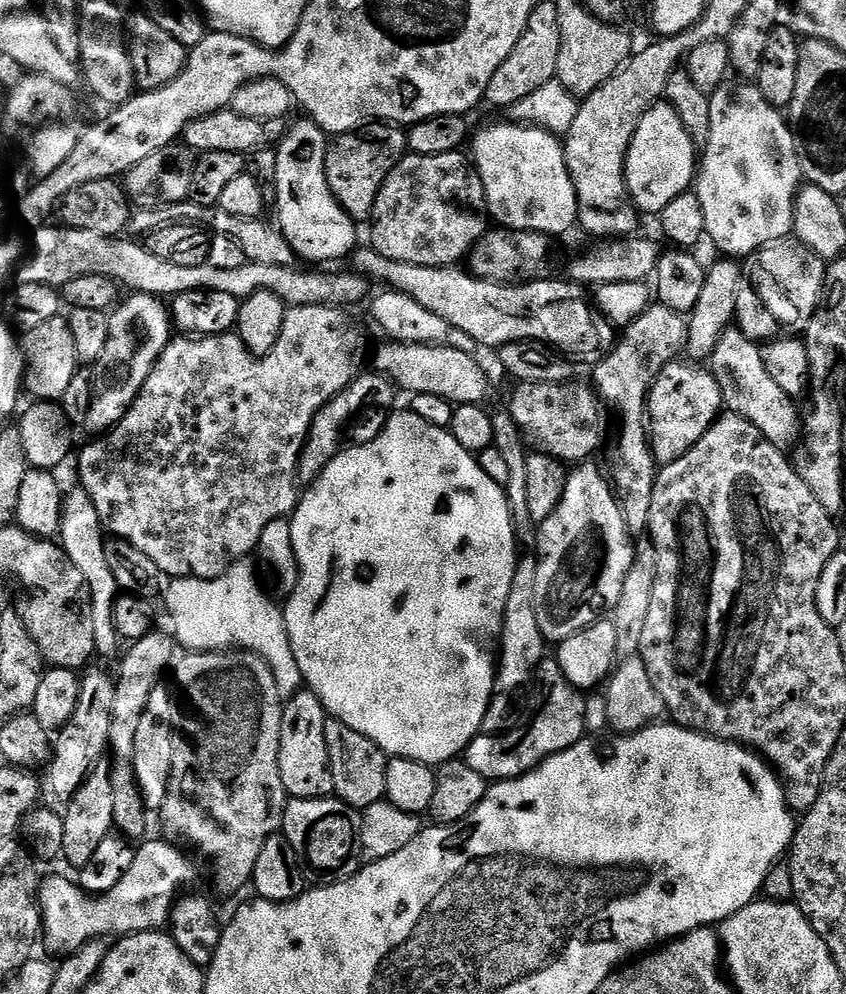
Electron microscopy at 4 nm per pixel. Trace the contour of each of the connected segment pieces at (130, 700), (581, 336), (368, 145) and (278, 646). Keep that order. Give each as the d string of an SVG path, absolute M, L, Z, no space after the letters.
M153 630L146 633L142 638L131 641L127 645L128 653L126 653L126 648L123 655L119 657L119 660L121 659L120 669L114 672L114 706L110 710L110 732L108 734L110 756L113 756L113 760L110 760L114 800L112 822L115 831L128 838L142 835L144 827L148 824L149 813L144 807L144 799L136 786L136 779L132 770L134 730L138 730L138 718L142 716L146 705L150 703L152 691L161 681L159 680L160 675L164 671L164 675L169 671L174 660L174 655L172 656L173 637L167 631L164 632Z
M370 246L357 247L351 260L351 267L361 276L372 282L377 280L385 289L408 295L423 309L444 318L454 330L468 334L481 349L499 350L510 342L534 340L555 348L577 365L594 366L618 339L617 329L589 301L589 305L584 300L552 300L544 304L543 279L498 284L480 280L460 266L435 268L394 262L394 258L386 258Z
M368 122L355 130L349 130L343 136L337 136L329 143L328 153L324 155L324 174L334 198L357 222L367 221L372 214L372 207L378 198L378 190L394 170L394 166L406 154L408 137L403 127L391 122Z
M247 559L232 564L218 578L189 580L172 578L163 585L164 608L172 619L171 635L175 643L189 652L219 652L243 650L253 652L266 662L274 676L278 694L282 698L301 691L304 679L298 662L290 650L290 638L286 634L286 622L281 605L270 600L260 580L256 577L255 563Z

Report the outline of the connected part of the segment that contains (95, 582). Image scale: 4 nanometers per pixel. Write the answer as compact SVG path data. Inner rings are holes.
M79 486L73 488L72 493L69 494L68 492L63 497L63 507L60 509L58 543L70 558L70 562L74 562L78 574L85 582L86 608L90 613L90 627L96 652L99 655L114 655L113 657L115 657L121 651L122 641L120 635L116 633L112 618L112 607L116 604L118 589L114 582L114 573L110 571L110 565L106 562L106 550L104 549L106 529L101 524L98 518L98 510L94 510L94 502L90 502L86 490Z

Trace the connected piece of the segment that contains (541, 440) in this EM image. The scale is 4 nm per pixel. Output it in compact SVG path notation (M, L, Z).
M517 383L512 401L506 404L532 452L541 452L572 466L591 461L592 455L606 444L606 413L595 391L587 383L576 383Z

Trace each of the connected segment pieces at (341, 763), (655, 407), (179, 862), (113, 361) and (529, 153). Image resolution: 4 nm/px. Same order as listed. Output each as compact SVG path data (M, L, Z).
M333 720L326 722L326 754L330 766L330 778L334 778L334 796L343 804L362 810L366 806L374 806L374 802L385 799L386 766L389 757L366 734L358 734L358 730L350 730L346 722Z
M684 358L667 364L648 391L647 425L652 441L652 457L657 465L663 466L682 458L682 454L686 454L686 450L690 450L694 442L698 442L698 438L710 430L723 408L722 390L718 390L718 382L707 367Z
M159 839L139 845L130 868L118 879L118 884L100 895L84 892L78 883L68 881L64 876L48 876L45 880L43 877L38 884L42 944L44 940L50 951L67 954L91 940L163 929L177 897L187 889L184 888L187 884L195 882L196 868L177 845Z
M134 292L125 295L125 297L124 301L121 299L108 312L106 346L90 372L92 378L92 401L90 402L90 414L86 414L86 422L83 427L87 431L96 432L92 434L107 433L115 428L118 421L128 413L128 408L134 402L134 398L138 398L138 394L142 390L150 370L156 365L156 360L162 354L162 350L174 336L174 325L169 305L161 297L147 296L141 292Z
M507 122L508 124L488 124L485 128L475 129L474 135L470 140L470 160L474 165L476 172L482 178L482 186L484 187L484 203L486 205L486 211L493 221L499 227L510 228L514 232L542 232L549 238L555 238L560 236L563 232L568 232L577 223L576 218L576 191L574 190L574 184L568 173L568 167L566 166L566 158L564 157L563 143L552 133L544 131L543 128L533 128L527 124L521 124L519 122Z

